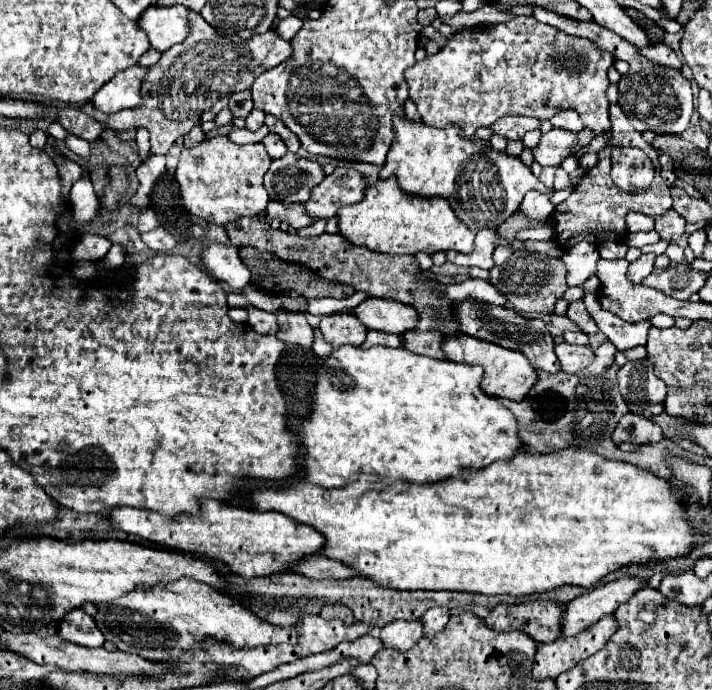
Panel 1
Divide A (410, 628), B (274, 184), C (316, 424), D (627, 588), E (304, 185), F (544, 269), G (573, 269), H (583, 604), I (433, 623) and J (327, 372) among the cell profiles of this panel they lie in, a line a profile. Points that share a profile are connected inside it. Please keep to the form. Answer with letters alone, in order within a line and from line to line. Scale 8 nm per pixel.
A
B E
C J
D H
F
G
I

